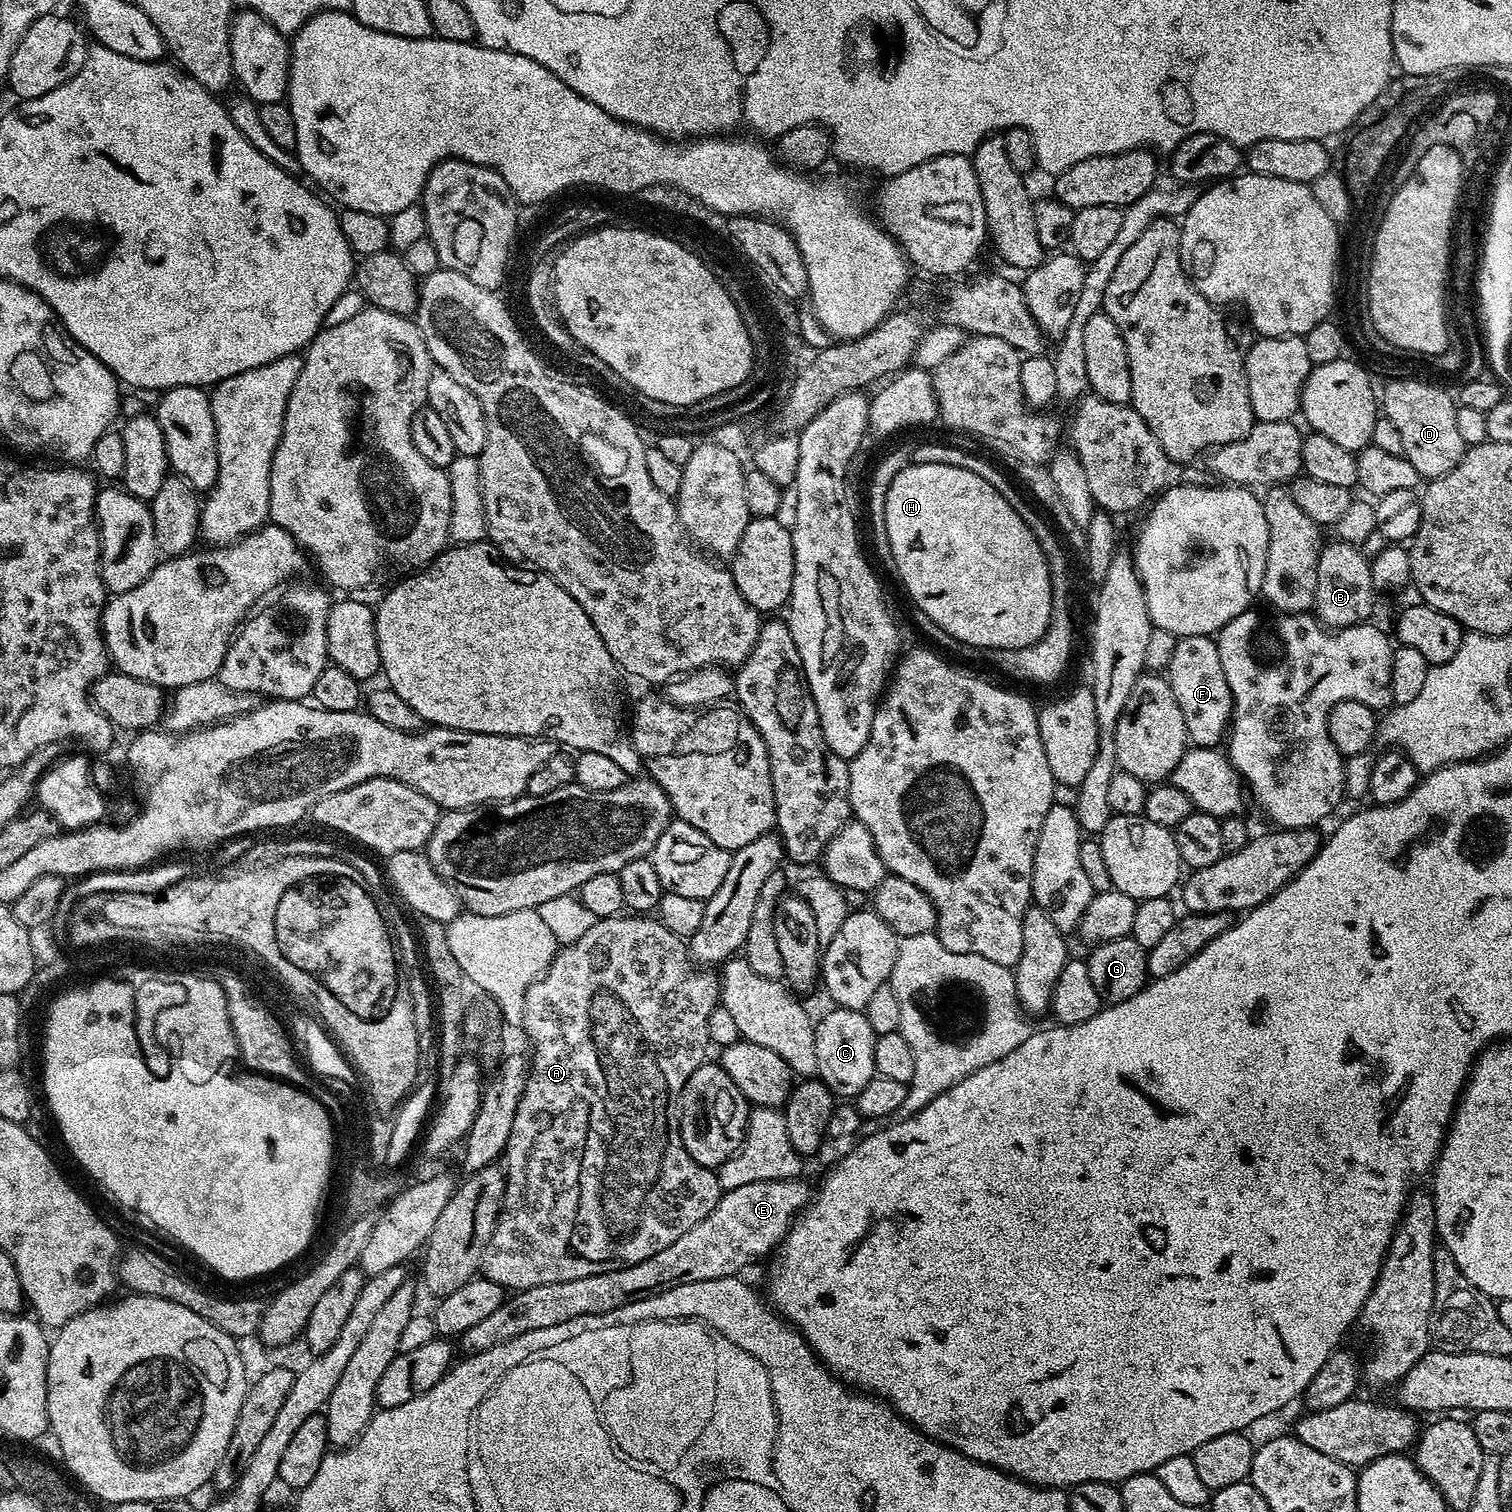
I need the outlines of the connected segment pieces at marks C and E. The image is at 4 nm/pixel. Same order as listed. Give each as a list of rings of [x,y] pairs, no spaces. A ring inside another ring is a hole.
[[[855,1008],[831,1009],[821,1020],[815,1021],[816,1041],[814,1053],[817,1054],[816,1076],[826,1085],[836,1098],[855,1098],[876,1075],[874,1066],[874,1042],[877,1034],[870,1030],[863,1011]]]
[[[803,1179],[771,1180],[770,1182],[749,1182],[746,1186],[727,1189],[720,1201],[695,1226],[690,1226],[682,1238],[670,1242],[666,1250],[658,1250],[658,1254],[650,1254],[650,1258],[642,1258],[634,1266],[626,1266],[618,1270],[610,1270],[602,1274],[590,1274],[590,1278],[570,1278],[570,1282],[546,1282],[546,1286],[530,1286],[505,1295],[502,1306],[494,1310],[482,1322],[470,1326],[458,1338],[461,1353],[485,1352],[502,1342],[510,1342],[510,1338],[518,1338],[518,1334],[530,1334],[530,1330],[546,1330],[546,1326],[558,1326],[558,1322],[570,1322],[570,1318],[582,1318],[594,1314],[606,1314],[610,1310],[618,1310],[635,1300],[654,1296],[666,1288],[693,1284],[694,1282],[710,1282],[714,1278],[726,1278],[743,1273],[747,1264],[760,1260],[775,1249],[784,1233],[792,1227],[792,1221],[810,1199],[810,1188],[803,1184]]]

